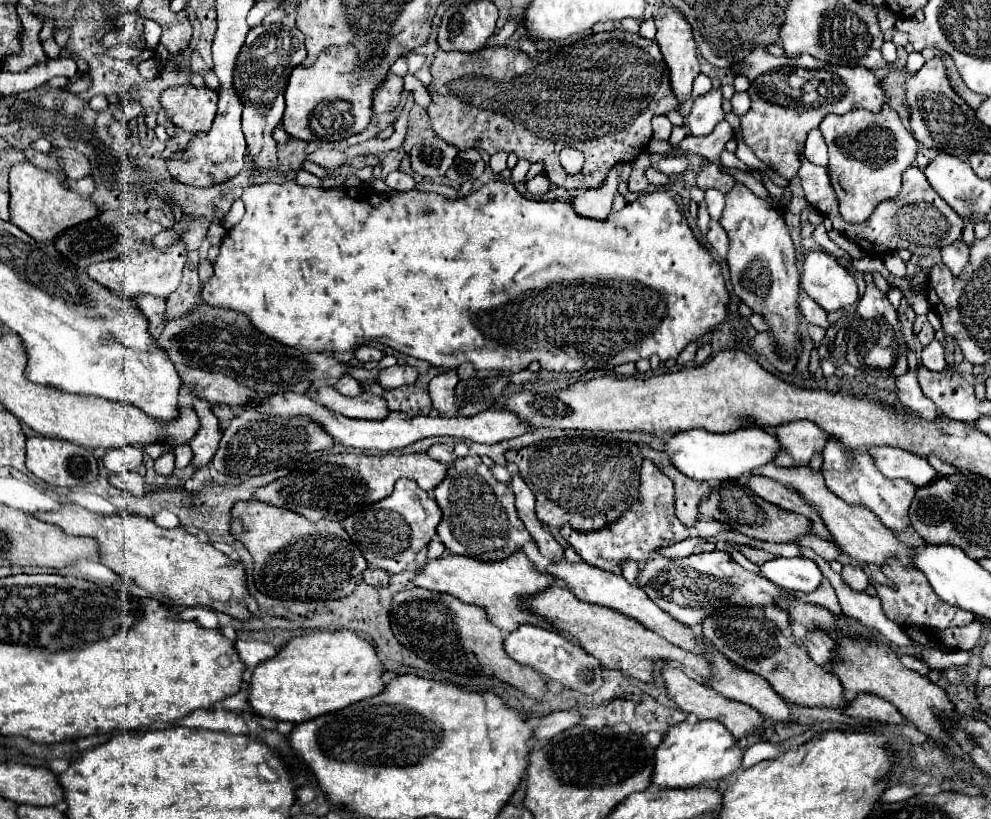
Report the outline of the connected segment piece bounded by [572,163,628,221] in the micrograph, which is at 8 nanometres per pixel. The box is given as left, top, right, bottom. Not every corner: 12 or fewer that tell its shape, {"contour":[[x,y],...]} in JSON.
{"contour":[[618,163],[608,181],[572,199],[578,215],[606,219],[618,193],[628,179],[628,163]]}

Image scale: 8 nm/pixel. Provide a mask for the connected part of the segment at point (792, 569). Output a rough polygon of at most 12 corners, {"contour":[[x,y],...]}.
{"contour":[[804,557],[766,561],[760,573],[788,591],[810,593],[824,579]]}

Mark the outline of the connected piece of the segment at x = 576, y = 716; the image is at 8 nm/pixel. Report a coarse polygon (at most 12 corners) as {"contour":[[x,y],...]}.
{"contour":[[556,711],[542,717],[534,729],[536,739],[554,735],[578,725],[578,711]]}

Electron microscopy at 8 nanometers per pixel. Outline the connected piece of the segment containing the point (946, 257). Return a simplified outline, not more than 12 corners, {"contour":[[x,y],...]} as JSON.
{"contour":[[962,241],[942,247],[942,263],[960,275],[970,247]]}

